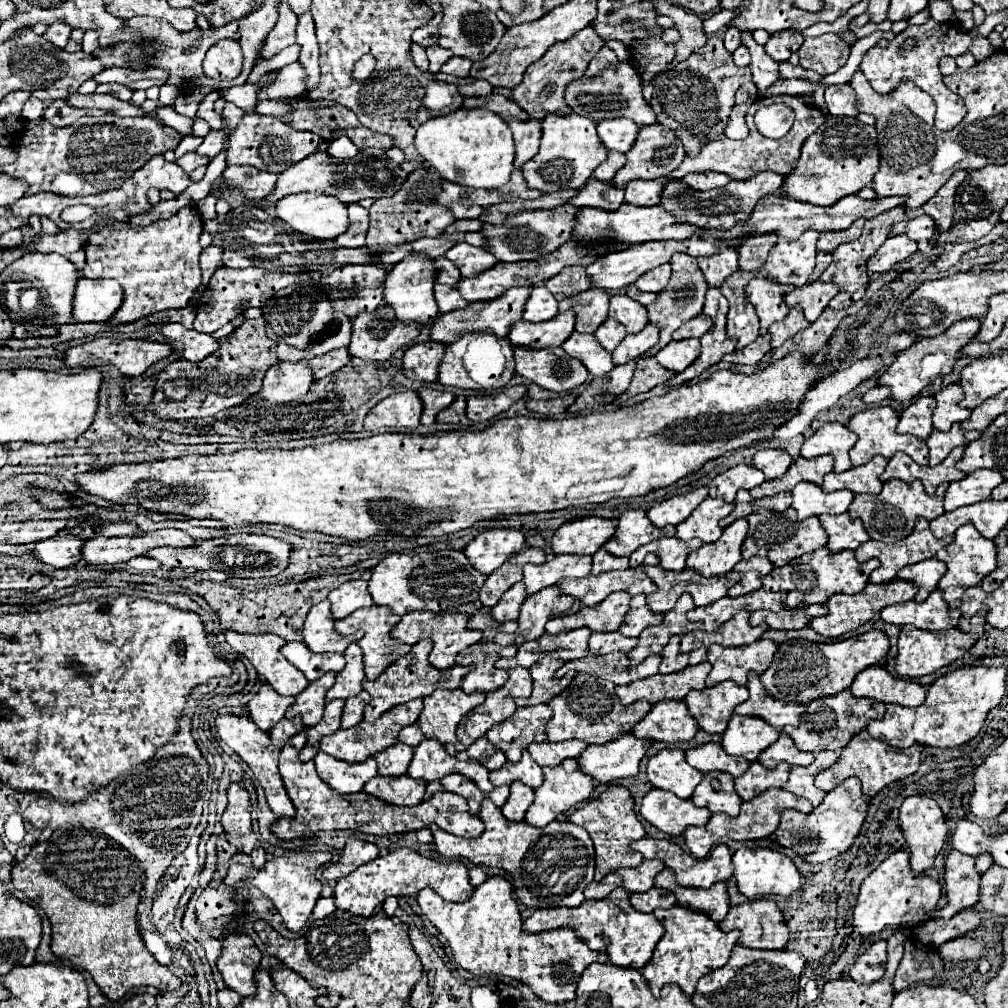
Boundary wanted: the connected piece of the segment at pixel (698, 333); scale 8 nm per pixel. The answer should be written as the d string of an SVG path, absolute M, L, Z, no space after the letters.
M697 314L695 318L687 320L679 330L675 330L673 340L685 340L685 338L701 338L709 328L713 326L711 318L707 318L705 314Z

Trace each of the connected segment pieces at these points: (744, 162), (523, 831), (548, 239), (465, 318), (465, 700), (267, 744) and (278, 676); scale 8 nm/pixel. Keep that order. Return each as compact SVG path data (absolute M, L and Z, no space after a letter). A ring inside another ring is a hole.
M775 96L775 98L759 98L755 100L751 106L749 106L749 112L747 112L747 126L749 126L749 136L745 140L729 140L729 138L717 138L709 144L703 146L703 150L699 152L699 156L695 158L689 158L685 156L683 164L673 170L667 180L681 180L685 174L691 174L691 172L725 172L727 176L735 178L735 180L745 180L745 178L751 178L753 174L757 172L763 172L763 170L771 170L771 172L777 172L777 174L783 174L787 176L795 166L797 166L797 160L799 160L799 154L801 154L801 146L803 142L825 122L825 116L815 108L815 106L807 106L803 104L799 98L793 98L793 96ZM761 104L787 104L793 112L795 112L795 122L791 126L791 130L787 132L785 138L779 138L779 140L771 140L771 138L765 138L757 132L755 124L753 124L753 114L761 108Z
M483 800L481 802L481 812L479 818L485 822L485 830L479 838L475 840L467 840L467 838L457 838L453 834L447 834L445 830L439 830L439 826L429 826L431 834L433 834L433 842L437 846L437 852L445 858L465 858L471 864L485 864L485 866L493 866L493 868L503 868L507 874L511 874L513 882L515 882L515 894L517 898L531 908L559 908L559 906L579 906L585 898L583 898L583 890L589 886L589 882L593 880L593 868L595 868L595 850L593 850L593 842L589 838L589 834L573 824L573 822L549 822L545 828L535 828L529 826L527 822L507 822L501 814L501 810L491 802L491 800Z
M563 204L553 210L533 210L525 212L519 218L513 218L511 222L505 222L501 226L483 224L481 234L485 236L485 250L489 250L497 260L501 262L517 262L517 260L535 260L543 254L549 254L557 250L561 244L569 240L569 234L573 230L577 208Z
M521 286L521 288L511 288L507 290L507 294L501 294L499 298L493 298L491 302L473 302L469 304L467 308L463 310L455 310L455 312L447 312L447 314L441 314L433 328L431 328L431 340L435 342L443 342L443 344L451 344L455 342L459 336L463 336L465 332L479 332L479 330L489 330L493 332L495 336L499 338L505 338L511 330L511 324L521 320L523 316L523 308L525 308L525 302L531 294L531 286Z
M455 688L455 690L435 690L435 694L427 696L425 698L425 706L421 710L421 716L419 716L419 722L411 724L411 726L405 726L401 732L399 732L399 740L407 746L417 746L423 738L435 738L439 740L445 750L453 756L457 752L461 752L465 746L457 740L455 736L455 728L457 724L461 722L461 718L465 714L469 714L475 706L479 706L481 702L485 700L485 694L483 692L475 692L475 694L465 694L461 688Z
M221 714L217 716L215 720L215 728L217 728L217 734L219 738L231 748L235 750L243 762L249 764L249 768L253 770L255 778L259 780L259 784L263 786L265 790L265 796L267 796L267 804L269 808L277 814L277 816L295 816L295 808L285 792L285 786L283 786L283 780L279 776L279 770L277 770L277 756L279 756L279 750L285 746L285 742L303 730L303 722L301 718L293 718L293 720L287 720L283 718L275 728L271 728L269 732L263 732L257 728L257 724L249 718L249 716L233 716L233 714Z
M227 630L225 632L225 640L229 642L229 646L233 650L237 650L239 654L243 654L245 658L249 658L249 662L255 666L257 674L271 684L279 694L283 696L297 696L299 692L305 690L305 686L309 684L307 678L279 652L279 648L285 644L283 638L275 636L275 634L239 634L235 630Z

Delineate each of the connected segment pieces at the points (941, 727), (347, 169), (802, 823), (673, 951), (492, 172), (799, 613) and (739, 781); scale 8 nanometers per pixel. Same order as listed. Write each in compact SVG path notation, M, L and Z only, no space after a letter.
M987 666L957 668L953 672L943 674L927 688L927 696L921 706L907 708L899 704L887 704L885 718L867 724L867 730L873 738L883 740L895 748L909 748L915 742L939 748L961 746L979 734L987 712L995 708L1003 698L1005 682L1007 682L1005 668L987 668Z
M379 148L361 150L351 160L337 160L337 158L329 156L327 152L317 150L311 156L303 158L301 162L293 164L291 168L287 168L285 172L281 172L277 178L277 184L275 184L275 192L271 192L267 196L267 200L277 202L289 194L299 194L299 192L321 192L321 194L339 198L339 202L343 202L343 204L359 202L363 198L379 200L385 196L393 196L401 188L403 180L405 180L403 170L399 168L397 162L387 158L385 150L379 150Z
M849 778L831 792L827 792L825 800L811 814L785 810L781 814L781 822L775 832L777 842L785 848L791 848L797 856L801 856L807 862L825 862L829 858L839 856L853 844L867 816L865 814L867 806L869 800L861 792L861 782L857 778Z
M677 904L667 910L663 910L663 908L653 910L653 914L665 926L665 936L659 940L659 944L653 952L653 958L643 966L641 974L645 976L645 980L651 988L651 994L655 998L659 998L659 990L671 982L679 984L687 996L693 996L695 986L701 976L727 964L729 954L739 940L739 930L723 932L711 918L707 918L707 914L695 912L695 910L677 906Z
M459 108L451 114L427 120L417 128L415 148L441 178L471 188L501 188L515 168L515 146L507 122L485 108Z
M811 604L803 608L783 608L779 612L757 610L751 614L749 624L759 626L761 622L767 622L769 628L775 628L775 630L799 630L799 628L809 626L811 618L825 616L825 614L827 614L825 604Z
M751 762L749 770L735 778L735 790L743 800L751 800L765 792L767 788L783 788L789 770L791 766L787 762L779 762L773 770L763 768L759 762Z

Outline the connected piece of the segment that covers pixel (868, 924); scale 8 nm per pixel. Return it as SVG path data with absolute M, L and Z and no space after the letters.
M899 850L889 858L885 858L863 880L853 908L853 922L865 940L871 940L887 926L915 928L917 924L923 924L935 916L939 898L941 898L939 882L933 878L927 878L925 874L915 876L909 868L909 854L905 850Z

